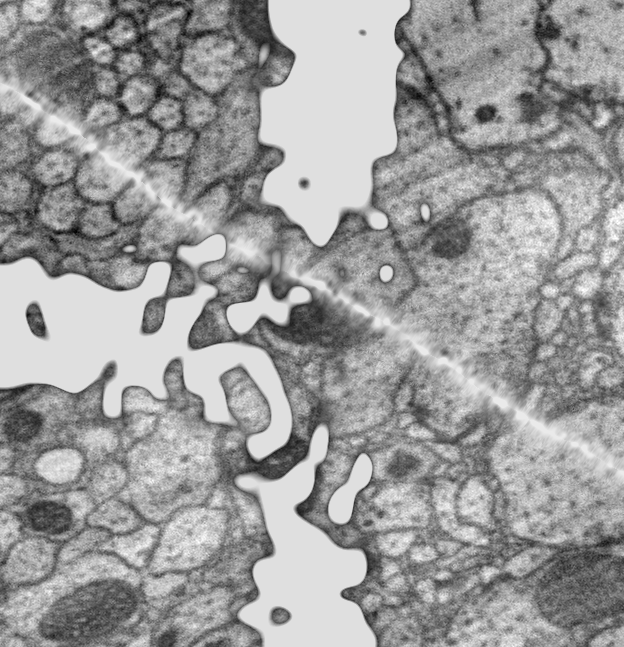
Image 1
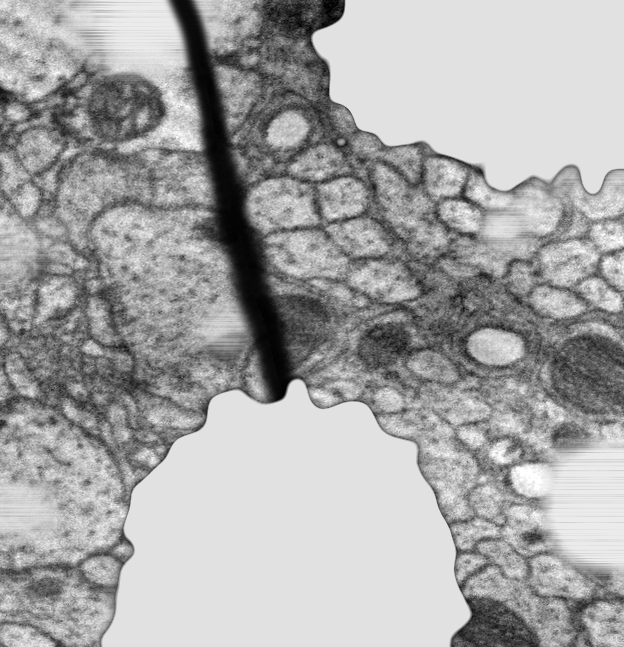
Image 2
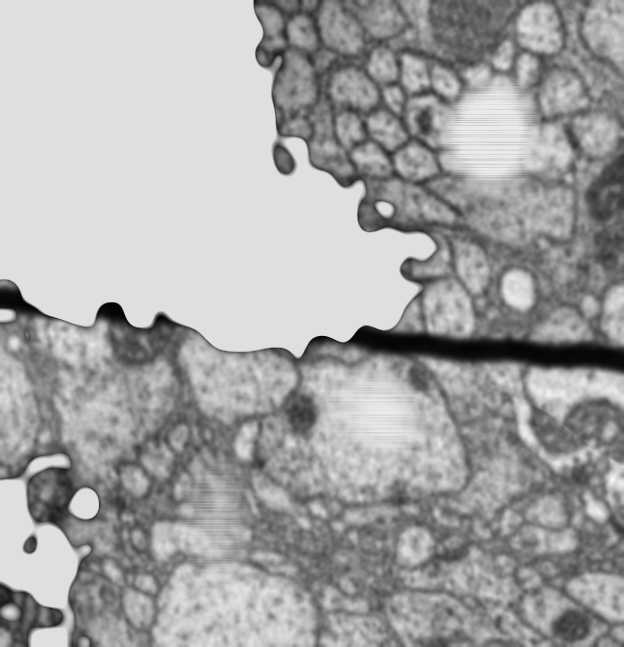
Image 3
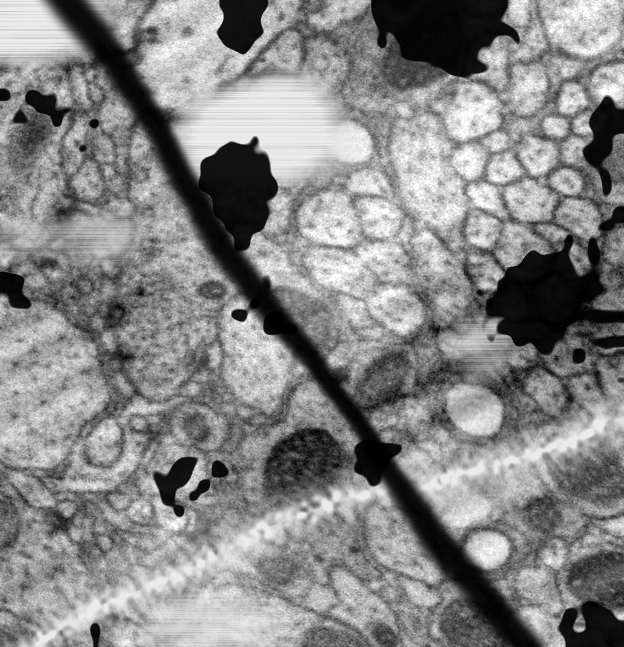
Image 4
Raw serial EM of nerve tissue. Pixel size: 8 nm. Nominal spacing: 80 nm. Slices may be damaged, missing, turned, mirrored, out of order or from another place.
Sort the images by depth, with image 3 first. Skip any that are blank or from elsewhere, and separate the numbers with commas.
3, 2, 1, 4

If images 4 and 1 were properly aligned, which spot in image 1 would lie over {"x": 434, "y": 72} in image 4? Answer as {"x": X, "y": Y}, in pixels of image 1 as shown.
{"x": 254, "y": 36}

